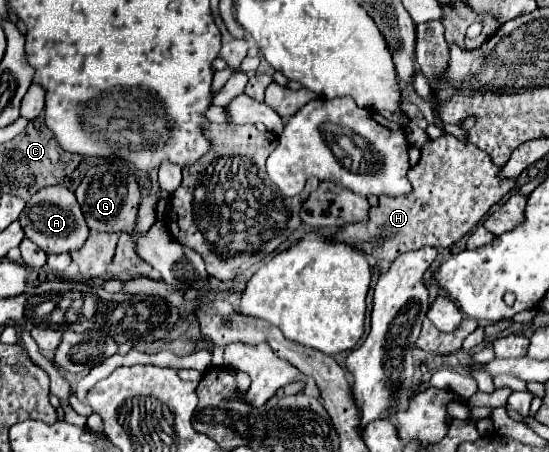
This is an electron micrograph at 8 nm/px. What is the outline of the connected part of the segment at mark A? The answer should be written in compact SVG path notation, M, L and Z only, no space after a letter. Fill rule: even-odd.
M52 185L36 195L26 203L24 213L20 215L20 225L30 241L34 241L46 253L70 253L84 245L90 235L90 229L84 221L82 209L74 197L74 193L62 185Z

